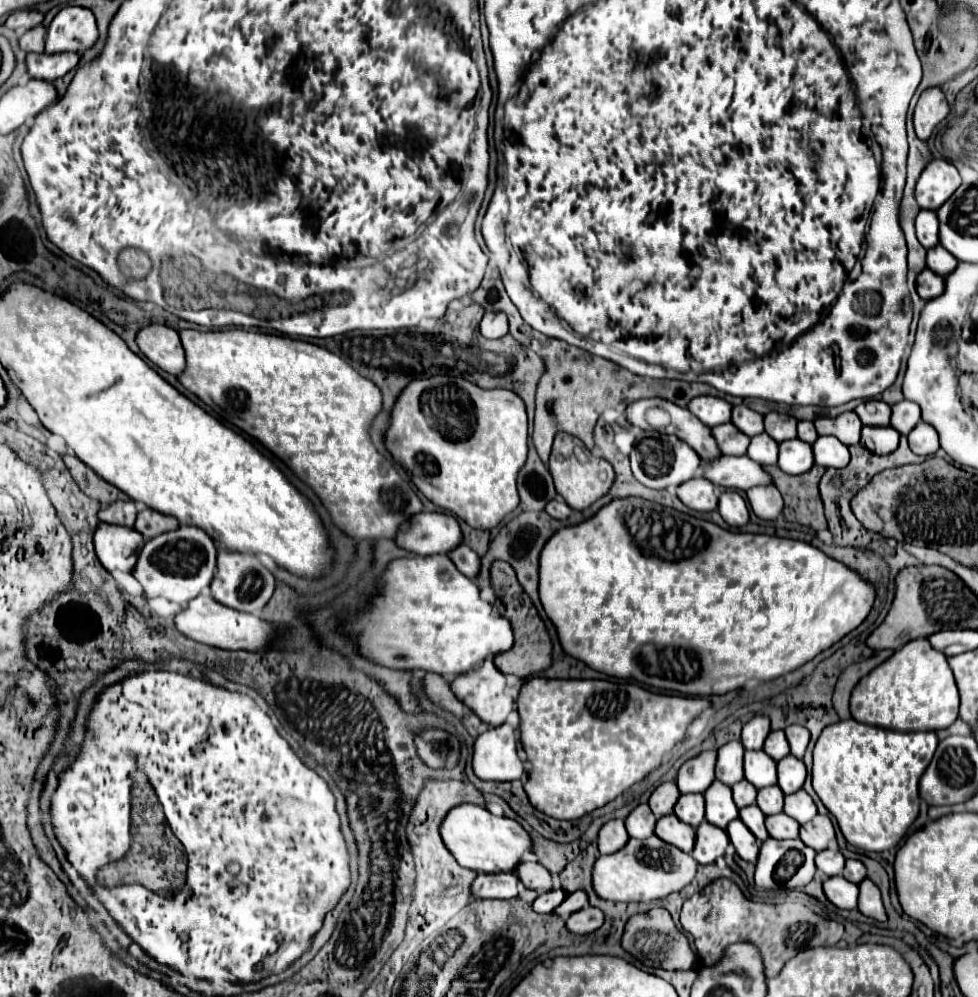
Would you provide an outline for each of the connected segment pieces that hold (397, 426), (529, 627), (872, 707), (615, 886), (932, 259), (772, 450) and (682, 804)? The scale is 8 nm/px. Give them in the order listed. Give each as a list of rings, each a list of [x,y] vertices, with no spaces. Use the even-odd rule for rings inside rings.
[[[434,375],[412,381],[394,403],[384,445],[428,501],[454,513],[474,529],[496,527],[504,515],[512,513],[520,503],[516,477],[528,455],[528,419],[524,401],[514,391],[482,389],[454,375]]]
[[[494,561],[490,567],[490,581],[496,593],[496,601],[494,607],[498,609],[498,613],[502,617],[506,617],[514,629],[514,649],[508,649],[508,653],[500,653],[498,657],[494,657],[494,665],[502,671],[502,673],[512,673],[516,677],[530,677],[538,671],[544,671],[552,665],[552,643],[548,637],[548,631],[542,623],[542,619],[538,617],[536,607],[532,605],[530,597],[526,595],[526,591],[520,587],[514,569],[506,563],[506,561]]]
[[[914,639],[906,643],[902,649],[894,651],[884,663],[872,669],[866,675],[866,681],[858,681],[854,693],[850,697],[850,711],[852,717],[860,723],[884,727],[884,729],[898,729],[898,731],[938,731],[950,727],[958,719],[958,689],[954,675],[948,667],[946,657],[932,649],[928,639]]]
[[[652,835],[648,839],[630,839],[618,853],[600,855],[594,865],[594,889],[602,899],[610,901],[654,901],[662,899],[696,877],[696,859],[690,853],[682,853],[678,847]]]
[[[936,245],[934,249],[928,249],[926,263],[928,263],[928,269],[938,273],[940,277],[946,277],[954,271],[954,267],[958,265],[958,259],[950,257],[950,253],[946,253],[946,249],[942,249],[942,245]]]
[[[760,433],[752,437],[752,443],[746,455],[760,465],[776,465],[778,463],[778,443],[768,433]]]
[[[694,793],[694,795],[680,795],[674,813],[680,821],[692,825],[694,829],[704,821],[704,795]]]

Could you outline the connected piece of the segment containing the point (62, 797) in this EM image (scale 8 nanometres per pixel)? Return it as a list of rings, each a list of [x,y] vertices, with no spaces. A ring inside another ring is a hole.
[[[141,671],[138,675],[132,675],[132,677],[124,679],[122,683],[118,683],[110,689],[104,689],[104,691],[106,691],[104,693],[106,697],[100,697],[90,713],[90,719],[88,719],[90,733],[86,737],[82,753],[78,755],[76,763],[66,773],[62,773],[58,793],[52,801],[52,817],[58,809],[58,813],[54,817],[54,827],[58,827],[58,839],[64,845],[68,859],[78,869],[78,873],[92,885],[98,899],[106,905],[110,915],[124,927],[124,931],[134,939],[134,943],[138,943],[146,953],[154,955],[160,963],[170,965],[174,971],[178,971],[182,975],[210,979],[210,981],[214,981],[214,979],[258,981],[270,973],[284,971],[294,959],[298,959],[308,949],[312,935],[322,927],[324,915],[338,903],[338,899],[350,885],[348,849],[346,849],[344,837],[340,833],[340,819],[338,819],[338,813],[334,807],[334,795],[328,789],[326,781],[320,779],[312,769],[308,769],[296,757],[296,753],[290,749],[290,745],[274,729],[270,717],[250,697],[240,695],[238,691],[226,691],[222,687],[210,685],[208,681],[198,681],[198,679],[180,675],[180,673],[166,673],[166,671]],[[134,769],[140,769],[146,775],[152,791],[156,793],[156,797],[164,809],[170,829],[174,831],[178,841],[184,845],[186,855],[188,855],[184,891],[178,891],[172,899],[156,895],[142,885],[116,885],[116,887],[108,889],[96,881],[98,869],[102,869],[110,861],[122,859],[122,855],[126,855],[130,851],[130,809],[132,809],[130,799],[132,799],[132,785],[134,785],[134,777],[132,777]],[[232,861],[240,865],[238,875],[230,875],[226,869],[226,865]],[[310,897],[314,897],[314,917],[310,917]]]

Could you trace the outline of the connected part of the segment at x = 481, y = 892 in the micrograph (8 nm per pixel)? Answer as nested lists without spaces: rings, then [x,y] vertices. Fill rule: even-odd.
[[[478,873],[470,893],[476,899],[510,899],[520,893],[520,881],[514,873]]]

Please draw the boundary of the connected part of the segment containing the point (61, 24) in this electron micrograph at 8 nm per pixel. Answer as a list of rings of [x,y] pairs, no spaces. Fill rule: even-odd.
[[[64,7],[52,19],[46,35],[46,53],[86,51],[98,39],[96,19],[90,9]]]

